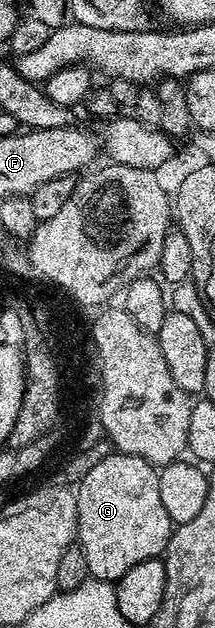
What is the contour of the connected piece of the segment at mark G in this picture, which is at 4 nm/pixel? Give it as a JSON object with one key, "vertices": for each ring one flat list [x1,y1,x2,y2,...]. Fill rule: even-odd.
{"vertices":[[112,453,104,457,99,465,84,477,75,487,77,497,77,537,83,557,87,557,87,569,94,579,102,579,105,583,116,584,117,580,127,573,127,569,135,569,139,561,155,559,165,554,165,547,173,536,175,524,167,517,167,509,163,505,159,493,159,471,154,464,143,457]]}

